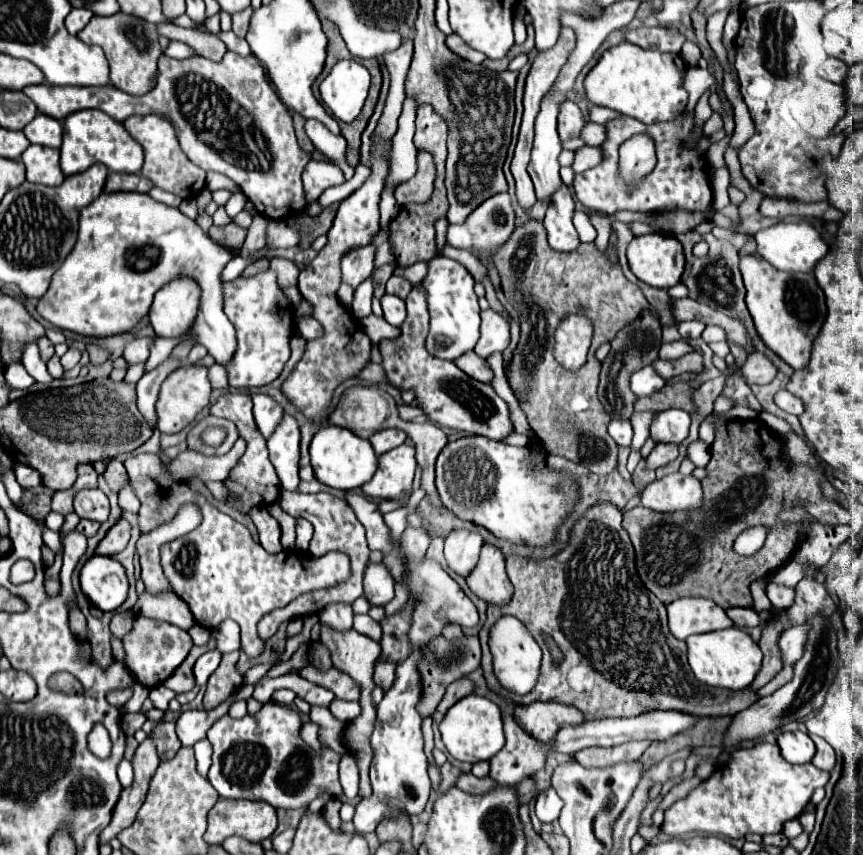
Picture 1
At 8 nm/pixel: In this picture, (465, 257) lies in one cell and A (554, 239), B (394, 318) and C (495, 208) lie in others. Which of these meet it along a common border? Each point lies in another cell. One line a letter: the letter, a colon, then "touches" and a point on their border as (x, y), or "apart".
A: apart
B: apart
C: touches (464, 249)

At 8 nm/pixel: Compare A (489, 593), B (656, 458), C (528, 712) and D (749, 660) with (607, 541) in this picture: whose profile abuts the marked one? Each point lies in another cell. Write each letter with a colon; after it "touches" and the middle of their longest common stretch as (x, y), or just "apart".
A: touches (510, 583)
B: apart
C: touches (557, 702)
D: touches (704, 682)

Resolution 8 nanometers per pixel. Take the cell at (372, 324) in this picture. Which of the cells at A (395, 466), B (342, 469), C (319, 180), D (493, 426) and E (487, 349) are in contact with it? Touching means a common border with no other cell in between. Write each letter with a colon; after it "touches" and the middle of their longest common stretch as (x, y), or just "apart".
A: apart
B: apart
C: apart
D: touches (392, 339)
E: apart

